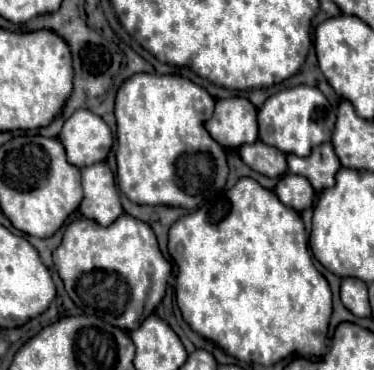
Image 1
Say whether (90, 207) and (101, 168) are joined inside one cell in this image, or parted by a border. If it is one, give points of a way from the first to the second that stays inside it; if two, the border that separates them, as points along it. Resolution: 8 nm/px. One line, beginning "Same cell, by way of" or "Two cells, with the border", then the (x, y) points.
Same cell, by way of (98, 188)

